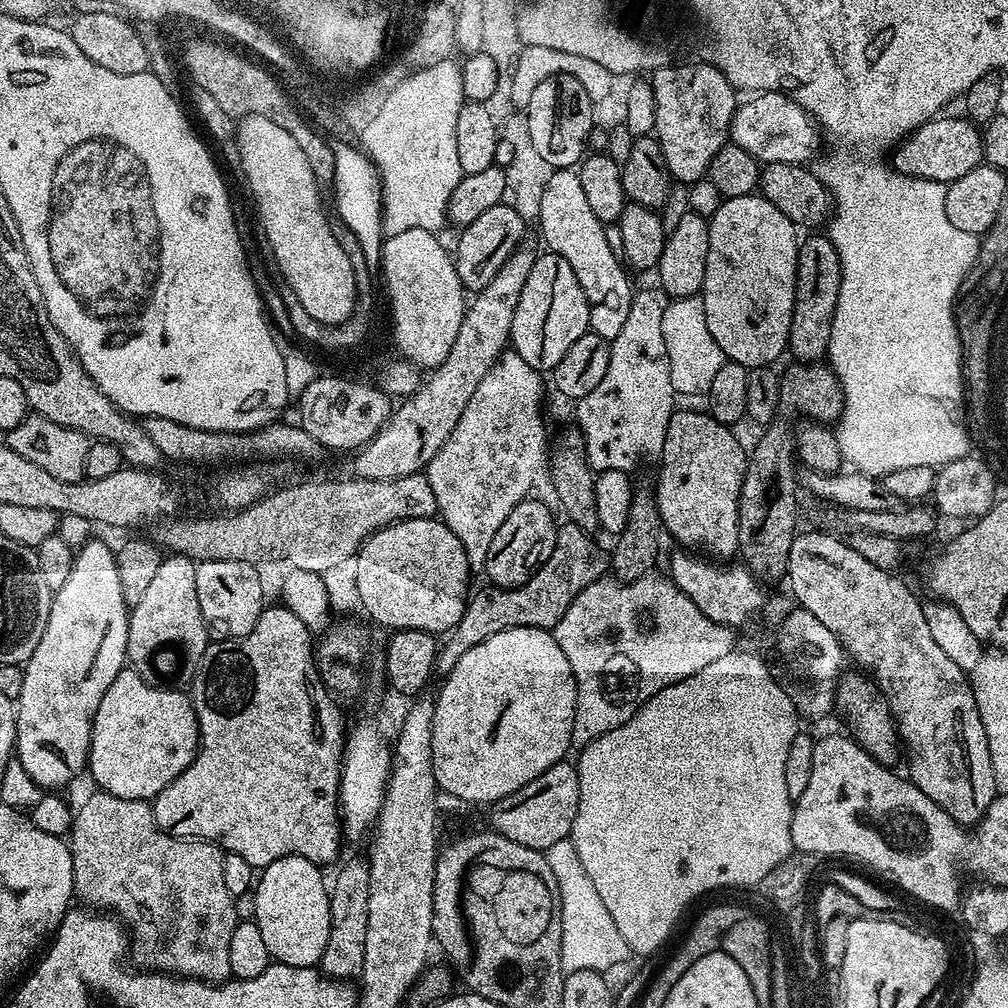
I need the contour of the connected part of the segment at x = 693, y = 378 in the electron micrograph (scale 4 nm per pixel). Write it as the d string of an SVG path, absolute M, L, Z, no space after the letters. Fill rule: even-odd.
M699 295L679 297L669 301L662 317L662 333L670 364L670 382L677 395L705 395L726 357L710 328L706 325L704 299Z

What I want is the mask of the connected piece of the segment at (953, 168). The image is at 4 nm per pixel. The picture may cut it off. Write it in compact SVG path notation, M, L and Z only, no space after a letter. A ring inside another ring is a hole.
M943 114L927 120L922 127L917 128L891 153L891 167L895 171L903 172L905 176L921 176L924 180L936 180L945 186L962 178L962 174L981 167L984 160L981 129L968 118L951 120L948 116Z

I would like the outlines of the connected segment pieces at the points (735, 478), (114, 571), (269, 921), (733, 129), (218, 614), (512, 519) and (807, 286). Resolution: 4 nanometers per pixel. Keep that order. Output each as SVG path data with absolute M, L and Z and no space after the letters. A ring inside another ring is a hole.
M674 411L666 430L664 450L658 457L660 477L654 487L664 532L680 543L677 545L703 550L724 562L731 561L740 550L740 491L748 468L746 448L744 452L732 432L735 431L729 425L719 424L707 411Z
M92 538L82 545L75 553L70 570L70 578L66 578L66 586L62 586L54 593L50 618L46 622L46 630L42 630L42 638L34 650L34 654L23 665L24 677L22 678L22 694L15 700L16 705L16 746L14 749L15 759L30 774L30 778L41 790L64 790L68 783L88 768L88 751L92 749L92 719L98 710L98 702L102 702L102 694L110 690L110 682L118 678L118 674L124 671L128 659L128 614L130 605L124 600L122 586L118 582L118 566L116 565L115 551L107 548L102 541Z
M287 856L269 864L259 873L254 884L256 919L262 939L273 961L310 968L321 963L330 938L331 902L329 885L324 884L321 869L301 856Z
M762 92L745 100L748 101L745 104L743 101L737 107L728 127L728 135L733 145L740 147L761 165L774 162L807 165L817 155L816 147L820 140L822 141L818 125L795 100L782 98L781 93L769 92Z
M201 560L196 566L196 577L198 606L202 606L202 618L209 637L216 640L241 640L250 634L250 630L254 630L254 622L258 622L260 613L266 607L255 564L237 560Z
M529 498L518 502L506 522L498 526L498 534L490 542L490 550L486 550L486 562L482 569L483 575L489 576L491 583L497 588L517 588L530 579L538 569L550 558L556 541L558 520L540 500Z
M827 235L808 236L805 240L803 237L796 250L796 297L787 347L789 353L796 355L793 357L797 361L820 362L827 357L841 282L842 270L838 250L834 250Z

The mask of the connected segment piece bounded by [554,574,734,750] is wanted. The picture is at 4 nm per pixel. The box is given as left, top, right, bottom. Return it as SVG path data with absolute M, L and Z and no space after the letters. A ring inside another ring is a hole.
M649 574L621 582L615 578L595 580L574 602L570 602L570 610L562 614L556 623L554 635L558 646L562 646L562 654L566 654L566 662L570 662L570 670L576 679L576 709L574 710L574 726L572 727L572 744L583 750L590 742L602 738L610 730L618 730L644 703L658 690L702 670L702 666L710 666L710 662L722 658L722 654L733 651L733 629L727 624L715 624L685 592L681 592L667 575Z

